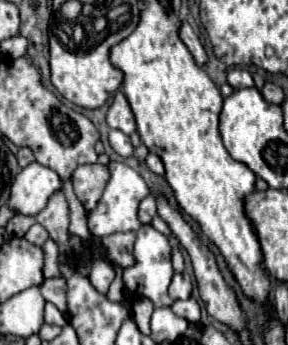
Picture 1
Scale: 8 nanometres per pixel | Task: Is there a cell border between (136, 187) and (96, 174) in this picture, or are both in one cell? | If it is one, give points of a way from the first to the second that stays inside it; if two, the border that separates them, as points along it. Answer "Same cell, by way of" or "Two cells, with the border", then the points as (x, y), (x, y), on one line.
Two cells, with the border (87, 213), (90, 213), (91, 209), (97, 206), (97, 201), (102, 197), (110, 181), (111, 174), (108, 165)

